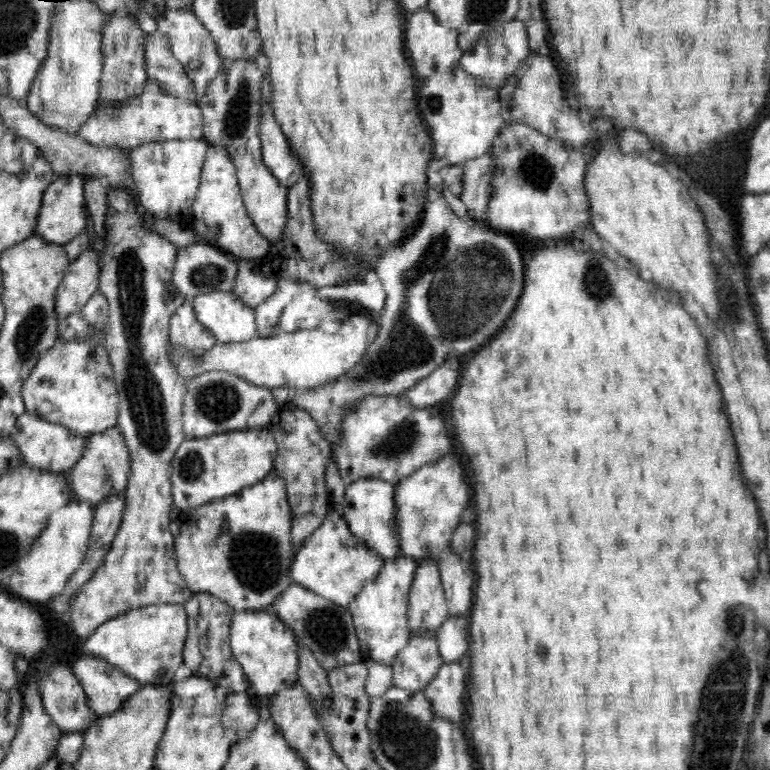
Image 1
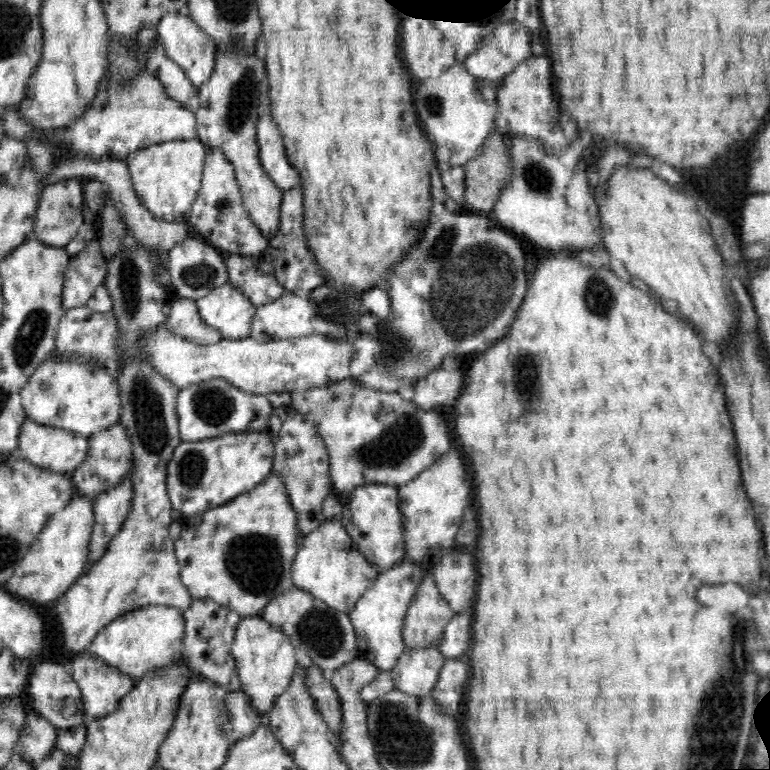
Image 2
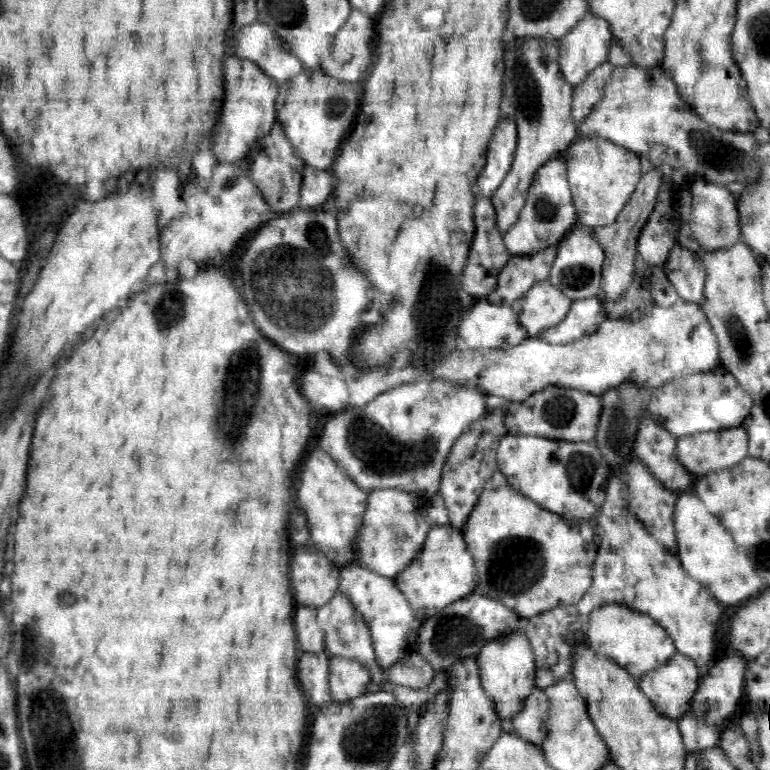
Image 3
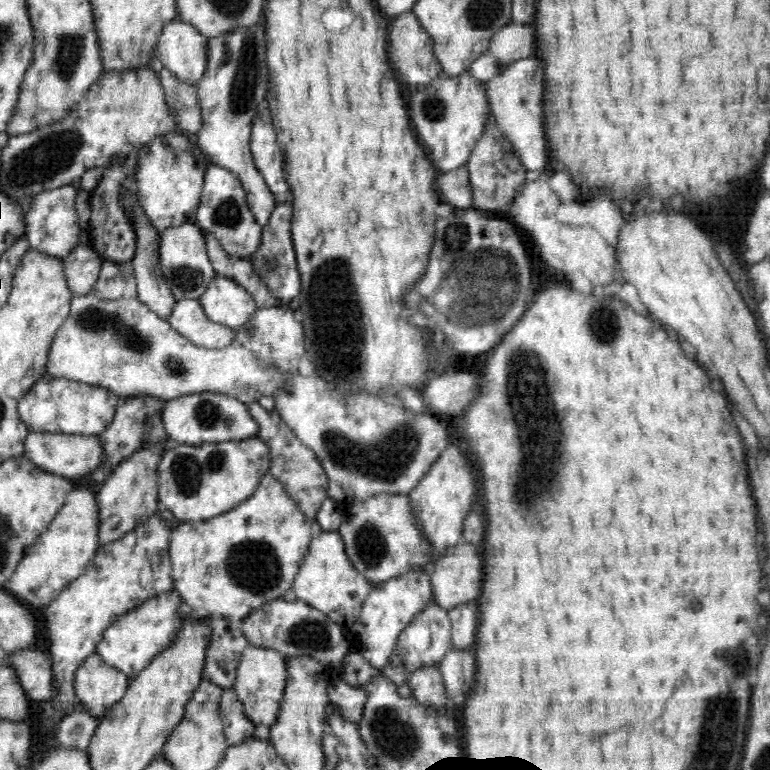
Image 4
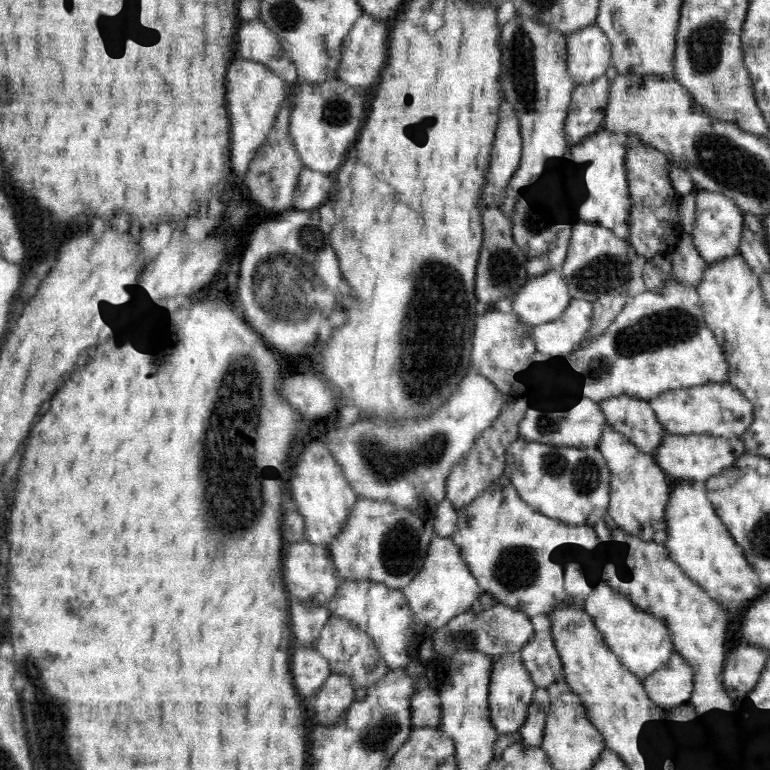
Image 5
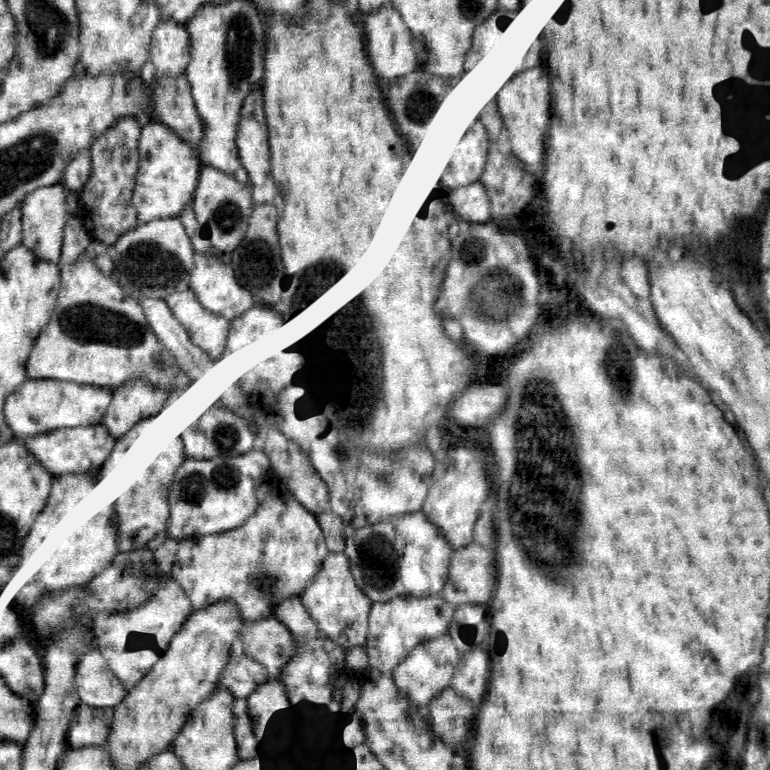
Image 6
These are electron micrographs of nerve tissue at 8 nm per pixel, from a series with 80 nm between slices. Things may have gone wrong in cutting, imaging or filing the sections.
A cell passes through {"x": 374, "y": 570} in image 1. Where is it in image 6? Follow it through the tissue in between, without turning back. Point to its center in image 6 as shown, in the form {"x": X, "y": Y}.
{"x": 342, "y": 611}

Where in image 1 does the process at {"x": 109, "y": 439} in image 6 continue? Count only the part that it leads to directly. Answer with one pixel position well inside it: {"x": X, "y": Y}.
{"x": 48, "y": 447}

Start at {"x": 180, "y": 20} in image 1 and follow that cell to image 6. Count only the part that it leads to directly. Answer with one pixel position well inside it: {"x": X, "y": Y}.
{"x": 171, "y": 42}

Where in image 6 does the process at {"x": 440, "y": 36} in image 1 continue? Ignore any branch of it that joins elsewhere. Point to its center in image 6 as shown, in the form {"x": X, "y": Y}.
{"x": 390, "y": 47}

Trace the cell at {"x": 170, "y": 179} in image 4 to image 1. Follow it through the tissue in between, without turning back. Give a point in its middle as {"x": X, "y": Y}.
{"x": 167, "y": 175}

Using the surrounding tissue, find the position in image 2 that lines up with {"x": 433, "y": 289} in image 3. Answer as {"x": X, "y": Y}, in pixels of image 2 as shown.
{"x": 336, "y": 289}

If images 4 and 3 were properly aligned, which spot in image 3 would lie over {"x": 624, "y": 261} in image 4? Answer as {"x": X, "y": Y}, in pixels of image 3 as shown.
{"x": 145, "y": 261}

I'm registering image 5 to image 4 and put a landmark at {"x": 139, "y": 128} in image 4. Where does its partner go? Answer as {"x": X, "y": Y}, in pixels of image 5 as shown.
{"x": 630, "y": 128}

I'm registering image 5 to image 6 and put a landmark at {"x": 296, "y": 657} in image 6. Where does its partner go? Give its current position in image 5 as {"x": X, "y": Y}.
{"x": 485, "y": 646}

